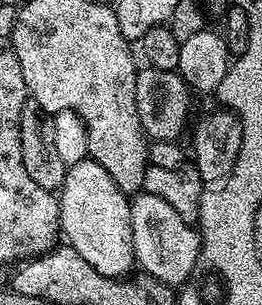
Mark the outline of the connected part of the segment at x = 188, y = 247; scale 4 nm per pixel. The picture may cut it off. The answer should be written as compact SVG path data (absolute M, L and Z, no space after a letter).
M144 190L130 199L131 206L131 242L136 267L146 276L154 276L159 282L178 286L193 271L199 268L201 252L200 231L190 221L183 219L175 206L163 202L155 194Z

